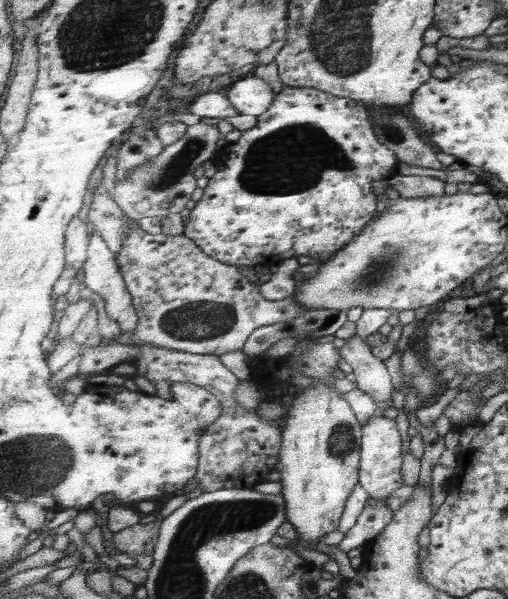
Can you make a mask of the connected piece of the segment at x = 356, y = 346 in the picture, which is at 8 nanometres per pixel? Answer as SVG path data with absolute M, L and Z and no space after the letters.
M356 335L348 338L339 352L342 359L352 367L357 387L376 399L383 415L383 409L392 403L394 393L392 375L384 360L378 359L372 353L372 346Z

